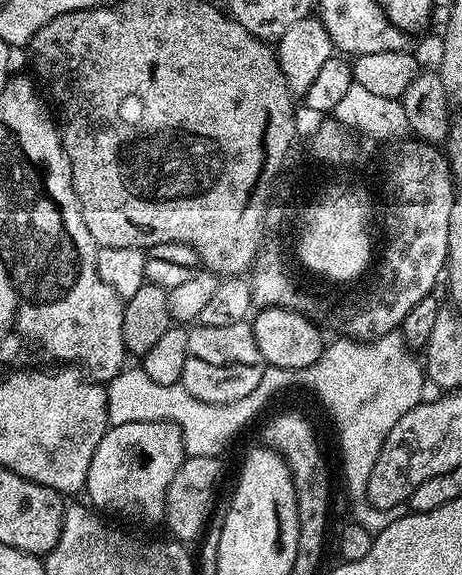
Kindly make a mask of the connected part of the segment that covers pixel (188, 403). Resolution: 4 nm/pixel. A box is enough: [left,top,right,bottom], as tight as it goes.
[105,331,427,535]

